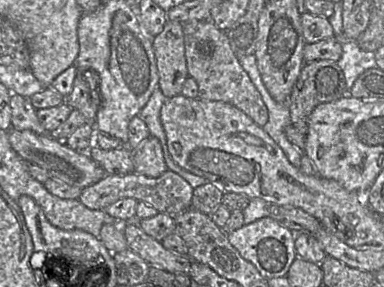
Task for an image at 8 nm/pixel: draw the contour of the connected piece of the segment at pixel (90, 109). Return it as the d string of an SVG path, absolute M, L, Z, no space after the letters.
M80 68L74 79L73 90L65 98L65 103L73 110L80 111L87 120L93 122L101 104L99 78L93 69Z

